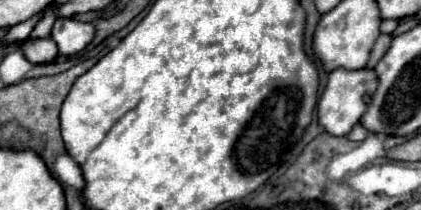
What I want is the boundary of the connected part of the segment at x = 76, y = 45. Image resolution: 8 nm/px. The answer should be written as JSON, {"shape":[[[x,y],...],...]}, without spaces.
{"shape":[[[57,17],[51,39],[57,43],[61,55],[75,55],[85,49],[95,37],[95,25],[77,19]]]}

